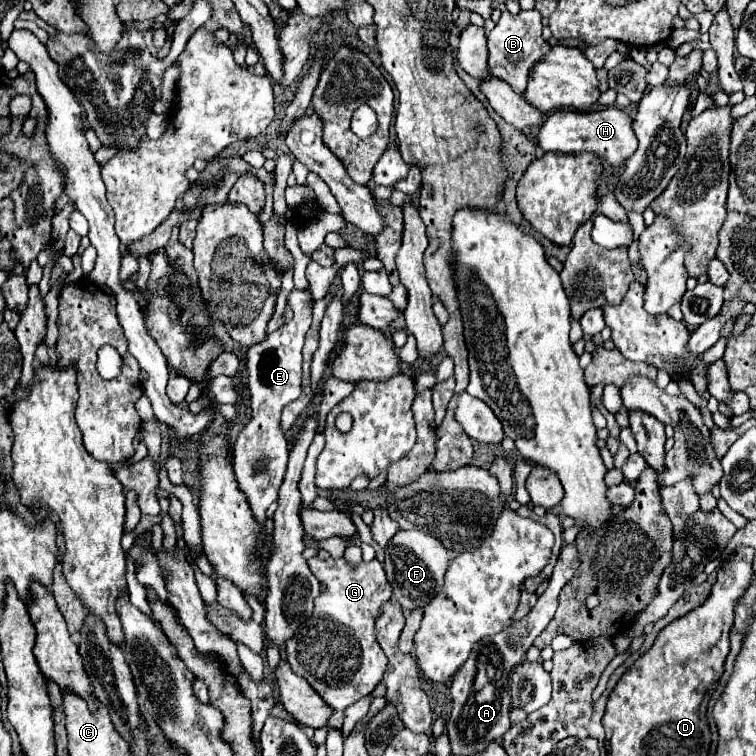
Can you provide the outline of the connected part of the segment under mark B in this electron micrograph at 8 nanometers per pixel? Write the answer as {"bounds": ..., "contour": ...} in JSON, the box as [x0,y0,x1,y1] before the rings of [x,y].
{"bounds":[488,10,550,92],"contour":[[[502,10],[502,16],[498,24],[488,32],[488,70],[492,76],[508,82],[514,92],[524,92],[528,74],[534,62],[538,62],[548,50],[550,44],[542,38],[542,24],[540,24],[540,12],[538,10],[526,10],[518,14],[510,14],[508,10]]]}

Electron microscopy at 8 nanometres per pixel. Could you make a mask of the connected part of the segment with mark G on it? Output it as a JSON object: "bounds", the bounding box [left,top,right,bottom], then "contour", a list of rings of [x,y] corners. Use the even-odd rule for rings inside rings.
{"bounds":[286,558,392,710],"contour":[[[312,558],[308,560],[308,566],[326,588],[326,592],[316,598],[312,616],[308,616],[308,620],[304,620],[304,624],[300,624],[300,628],[296,630],[296,636],[288,640],[286,658],[292,670],[302,676],[332,710],[346,710],[350,704],[368,696],[380,684],[386,670],[386,656],[376,642],[374,622],[382,612],[382,604],[390,600],[392,588],[386,580],[382,564],[376,558],[372,562],[360,562],[360,568],[352,568],[344,558]]]}

